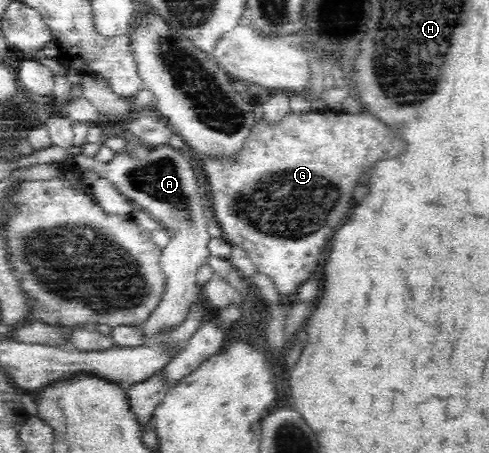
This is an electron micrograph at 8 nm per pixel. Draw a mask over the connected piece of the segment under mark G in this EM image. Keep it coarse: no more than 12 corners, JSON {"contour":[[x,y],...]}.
{"contour":[[369,113],[253,126],[200,158],[222,238],[282,296],[405,153]]}

